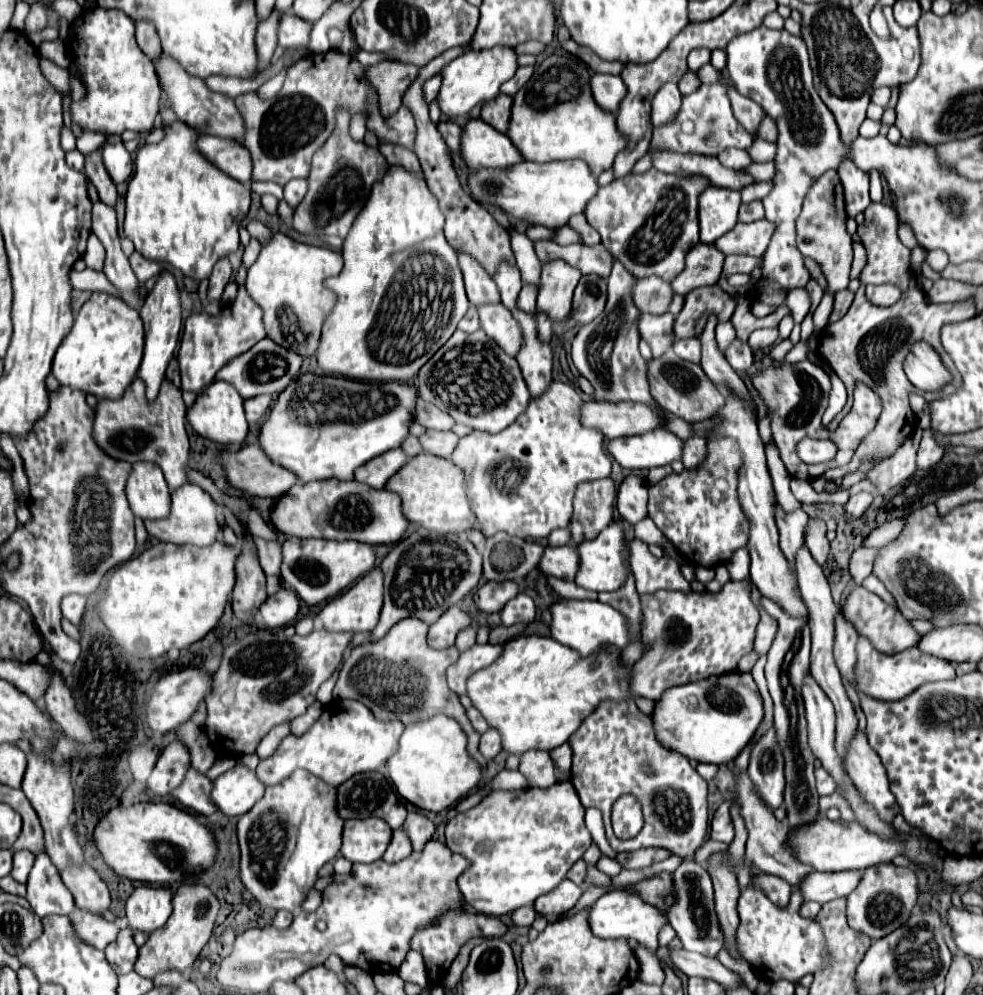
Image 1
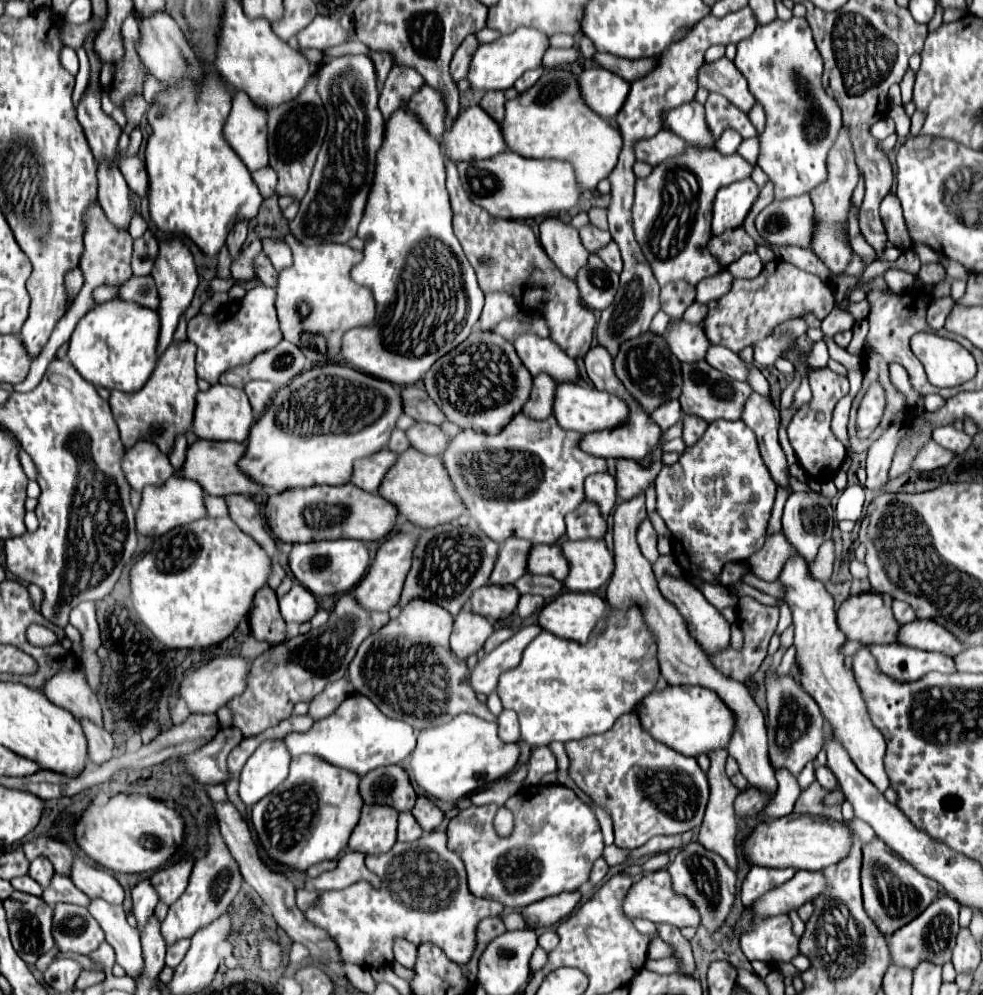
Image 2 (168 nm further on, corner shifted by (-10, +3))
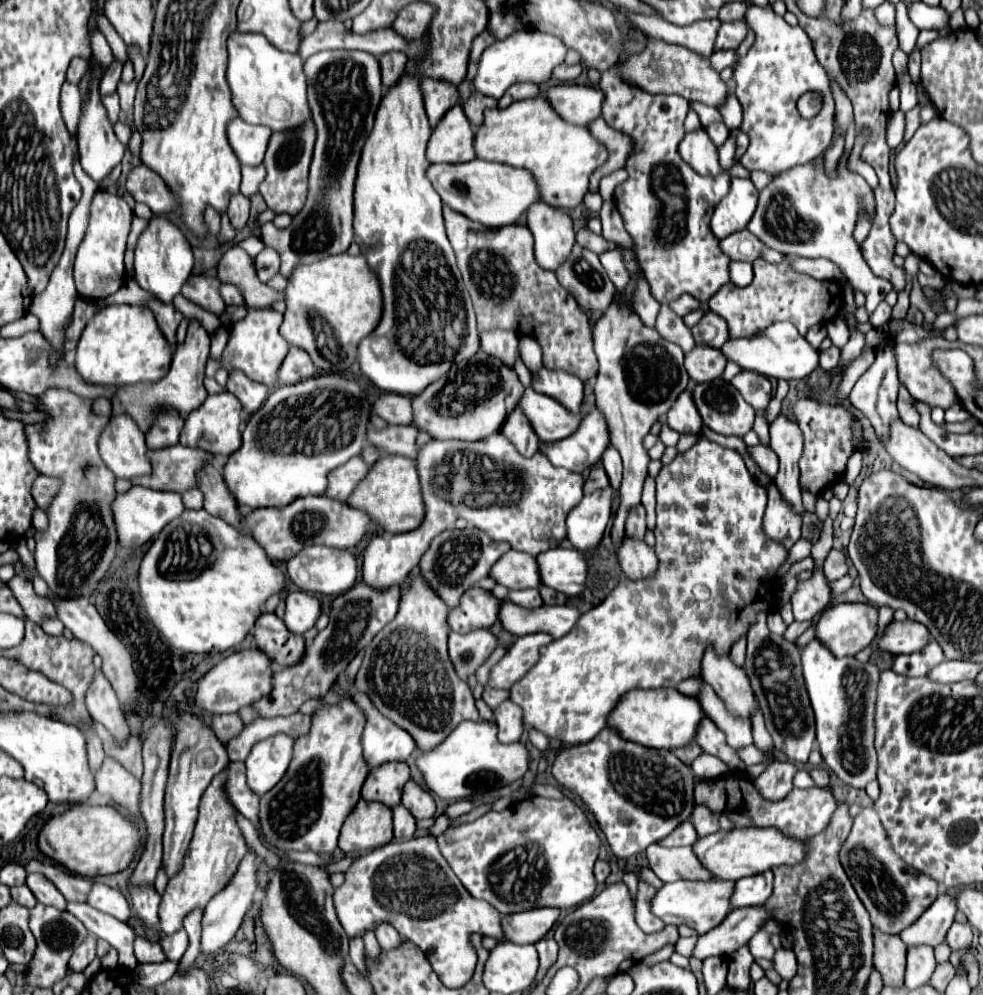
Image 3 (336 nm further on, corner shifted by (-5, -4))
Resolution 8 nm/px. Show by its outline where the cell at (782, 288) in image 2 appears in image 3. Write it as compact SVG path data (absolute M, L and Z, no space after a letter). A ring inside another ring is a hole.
M757 260L753 262L753 272L755 278L749 286L735 288L733 284L725 284L707 302L709 310L727 322L729 340L755 336L779 320L789 320L797 326L799 334L805 336L809 326L825 324L841 310L841 286L835 280L815 280L811 276L801 276L787 262L769 264Z

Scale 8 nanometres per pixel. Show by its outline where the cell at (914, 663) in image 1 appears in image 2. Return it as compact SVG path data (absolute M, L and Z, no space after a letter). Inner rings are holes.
M900 643L888 645L870 645L872 655L876 657L880 669L900 681L916 681L930 671L940 673L954 673L954 661L948 655L936 651L920 651L910 649Z

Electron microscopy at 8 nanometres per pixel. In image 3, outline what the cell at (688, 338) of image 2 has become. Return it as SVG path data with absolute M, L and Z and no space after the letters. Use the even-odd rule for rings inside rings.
M697 344L691 352L685 354L685 368L693 382L713 380L725 370L725 354L717 348Z

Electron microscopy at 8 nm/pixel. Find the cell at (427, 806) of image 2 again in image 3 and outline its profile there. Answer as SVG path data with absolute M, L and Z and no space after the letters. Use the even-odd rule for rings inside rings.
M413 780L407 782L401 802L413 814L415 820L425 820L425 818L433 818L435 816L433 796L427 790L423 790L421 786L417 786Z

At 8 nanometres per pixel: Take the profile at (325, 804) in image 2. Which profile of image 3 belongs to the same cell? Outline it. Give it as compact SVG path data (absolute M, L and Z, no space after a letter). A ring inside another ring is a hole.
M347 696L337 706L321 706L313 714L313 726L307 736L297 738L293 748L293 760L285 776L261 796L259 804L259 828L261 838L279 852L317 852L333 854L337 848L339 830L345 818L359 802L361 786L369 774L365 760L361 758L361 712Z

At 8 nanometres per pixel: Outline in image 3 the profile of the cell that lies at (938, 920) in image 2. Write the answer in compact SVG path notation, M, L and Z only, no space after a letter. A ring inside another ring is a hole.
M941 894L925 910L925 914L915 924L905 928L899 936L907 944L907 948L913 948L919 944L929 944L935 948L937 944L945 942L945 936L953 924L955 912L957 912L957 906L953 902L953 896Z

